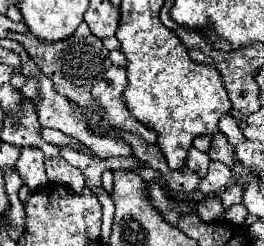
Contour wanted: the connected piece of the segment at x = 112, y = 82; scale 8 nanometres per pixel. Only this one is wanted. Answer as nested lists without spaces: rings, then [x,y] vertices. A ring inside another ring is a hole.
[[[110,67],[106,71],[106,77],[102,79],[102,83],[98,83],[92,89],[92,97],[100,103],[100,107],[104,109],[104,115],[100,117],[102,125],[110,125],[110,127],[118,127],[122,131],[130,131],[140,135],[144,141],[148,143],[156,143],[158,135],[154,129],[148,129],[144,123],[140,123],[126,107],[124,103],[124,89],[126,89],[128,81],[126,81],[126,71],[120,67]]]

